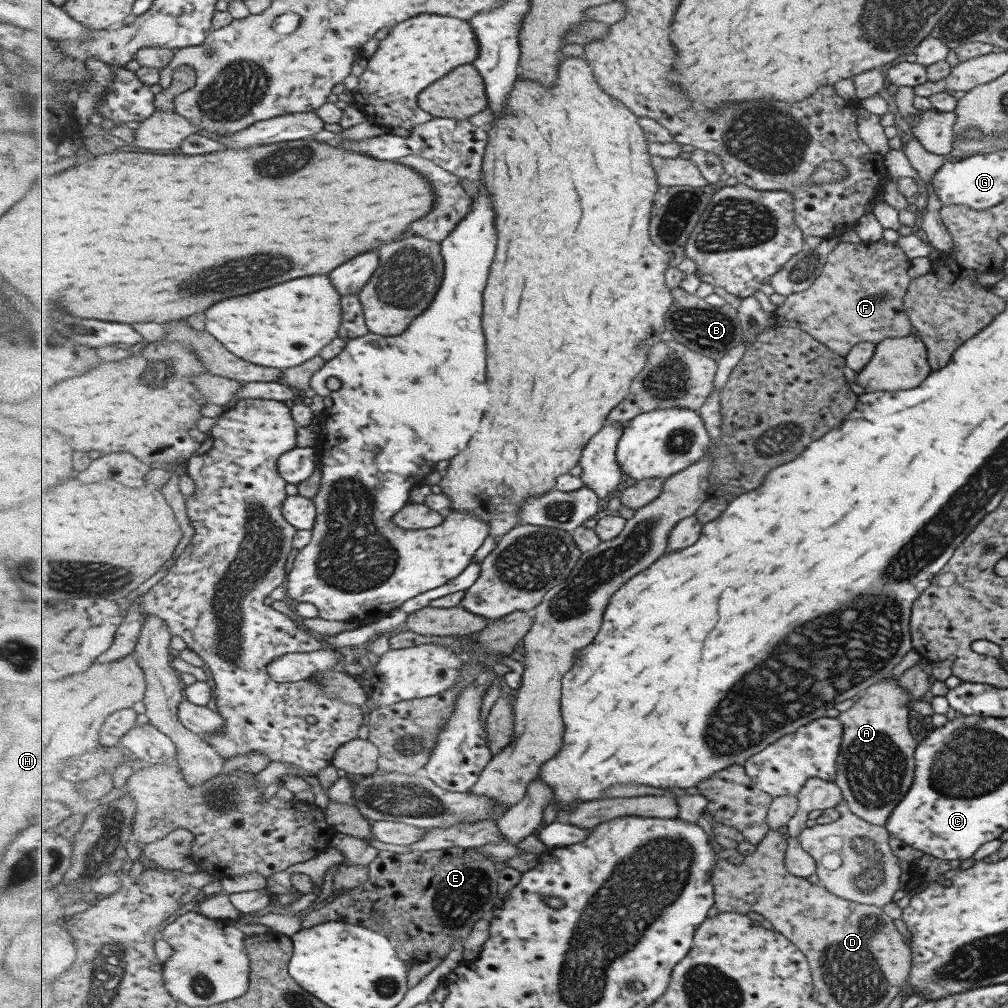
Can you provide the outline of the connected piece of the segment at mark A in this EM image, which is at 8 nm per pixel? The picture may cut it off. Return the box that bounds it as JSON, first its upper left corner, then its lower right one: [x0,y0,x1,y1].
[833,678,917,826]

